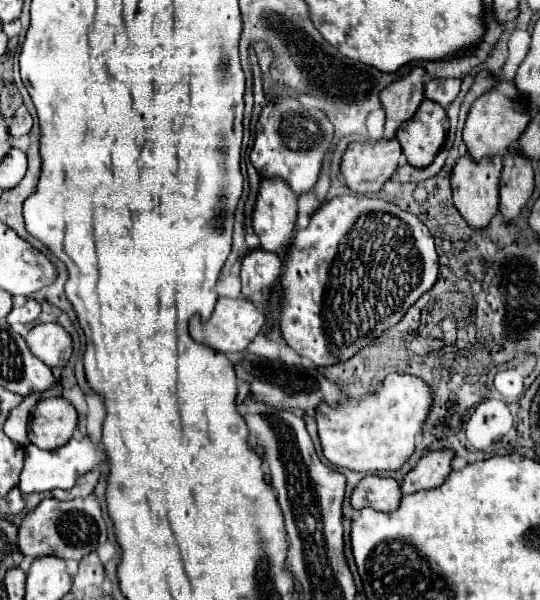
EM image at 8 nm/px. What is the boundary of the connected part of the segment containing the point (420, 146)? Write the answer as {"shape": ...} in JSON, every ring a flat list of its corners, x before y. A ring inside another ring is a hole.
{"shape":[[422,101,418,113,398,129,396,139,402,145,402,153,412,167,428,167,440,151,448,131,448,115,438,103]]}

